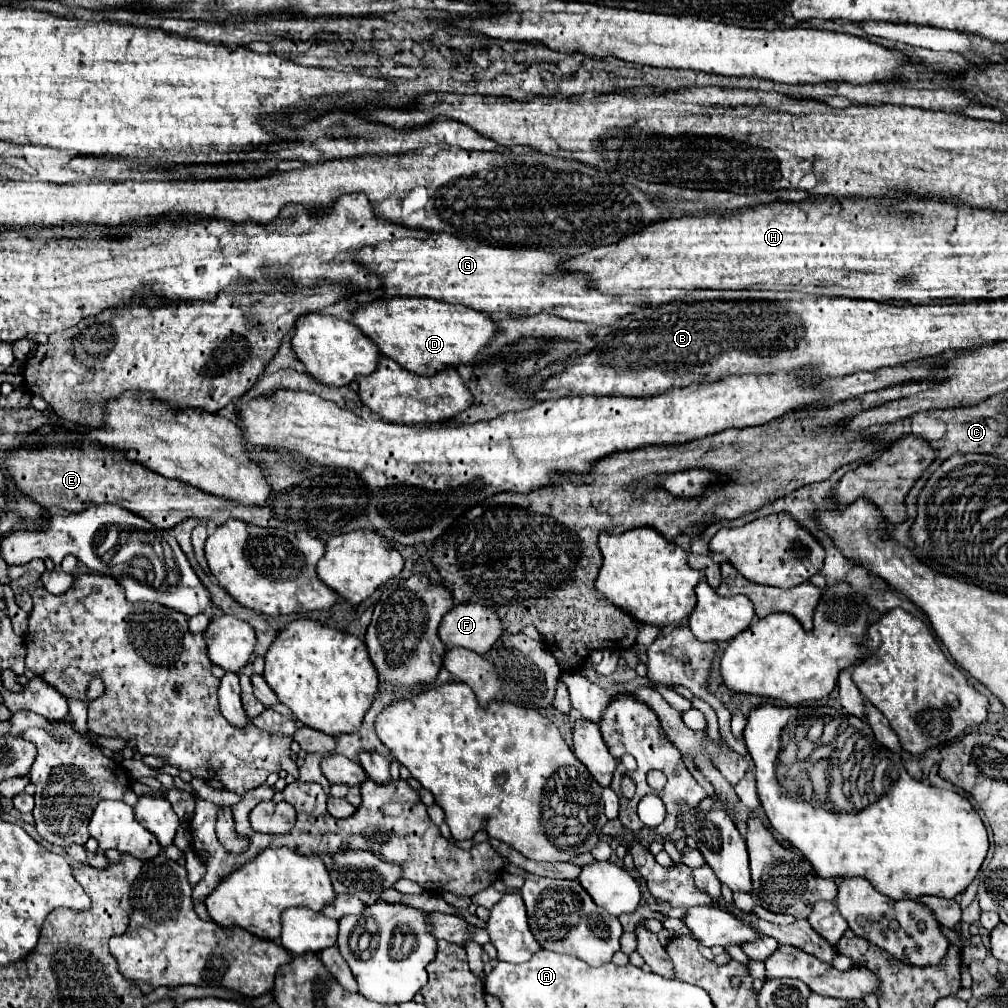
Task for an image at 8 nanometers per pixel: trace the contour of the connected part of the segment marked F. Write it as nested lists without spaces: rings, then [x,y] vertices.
[[[475,603],[455,605],[439,627],[439,637],[447,649],[465,647],[479,651],[479,655],[485,655],[501,633],[503,627],[499,625],[497,613]]]

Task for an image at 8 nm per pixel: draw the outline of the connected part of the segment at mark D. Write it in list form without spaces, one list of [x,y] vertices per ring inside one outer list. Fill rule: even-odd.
[[[379,297],[369,305],[359,307],[353,313],[353,323],[369,337],[377,343],[379,351],[385,357],[391,357],[393,361],[397,361],[399,365],[403,365],[405,369],[409,369],[411,373],[417,375],[433,375],[439,373],[447,367],[457,367],[457,365],[473,365],[477,355],[491,343],[491,339],[495,337],[495,333],[499,331],[499,325],[481,311],[475,311],[471,307],[463,307],[463,305],[451,305],[451,303],[443,303],[431,297]]]

